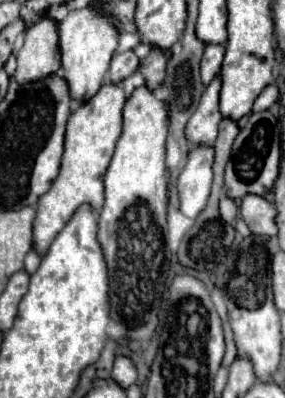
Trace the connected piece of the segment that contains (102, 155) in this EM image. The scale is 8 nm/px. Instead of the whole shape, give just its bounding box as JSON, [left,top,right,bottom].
[33,83,125,255]

